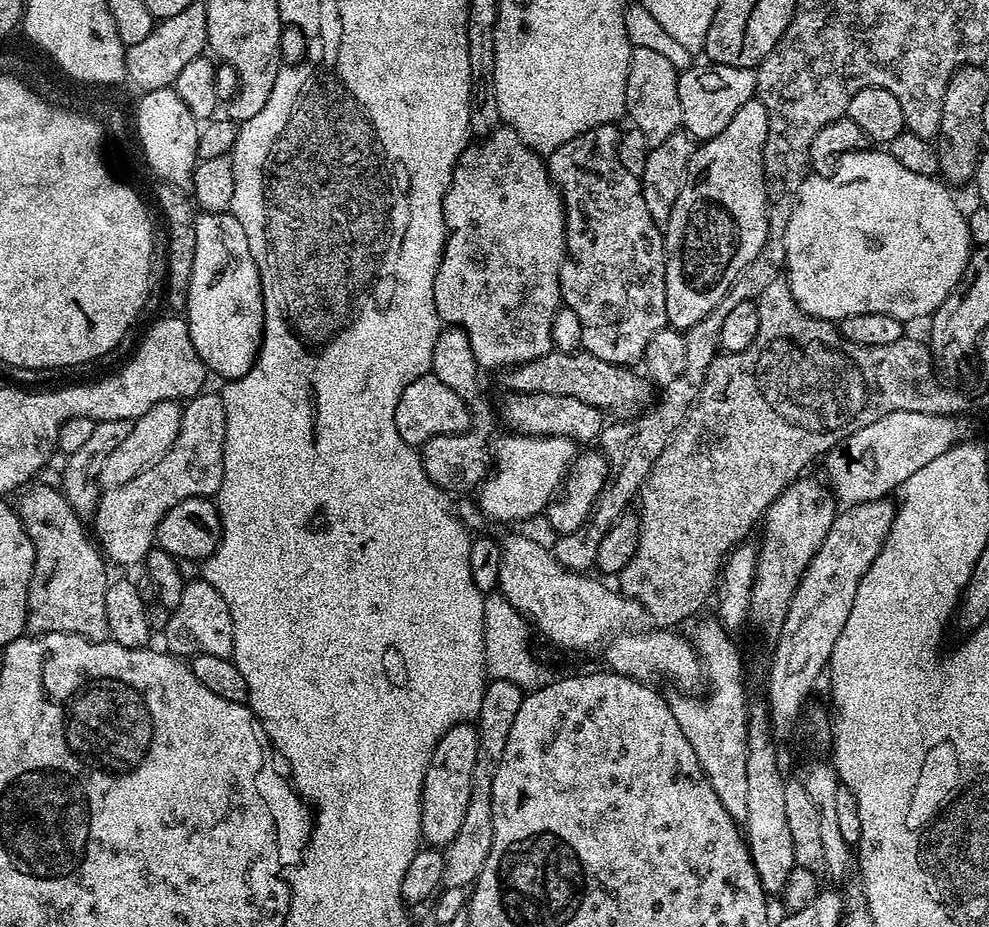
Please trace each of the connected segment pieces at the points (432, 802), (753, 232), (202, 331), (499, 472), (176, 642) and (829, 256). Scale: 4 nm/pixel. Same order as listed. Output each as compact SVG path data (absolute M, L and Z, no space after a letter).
M471 723L455 724L445 735L436 741L434 754L428 757L426 778L420 784L420 835L423 843L428 846L447 846L462 827L462 817L466 815L466 806L470 803L470 790L474 778L474 762L478 758L478 738L475 727Z
M759 98L745 102L730 118L726 130L722 134L714 134L714 138L703 141L693 151L692 161L688 163L688 177L684 179L682 190L678 194L678 202L674 202L674 210L670 210L670 218L664 234L664 257L666 258L666 318L674 329L692 328L734 286L734 282L758 258L762 246L768 241L768 191L764 181L764 147L766 146L766 106L762 106Z
M231 211L226 212L200 212L196 217L196 241L194 242L194 274L190 278L190 290L188 291L188 307L186 319L190 338L194 342L194 350L198 350L198 358L202 358L205 368L209 373L224 376L225 381L236 380L239 376L245 376L252 368L260 354L260 340L264 337L264 303L262 302L262 286L258 266L254 262L254 254L250 254L250 242L246 242L246 230L242 230L242 222L234 218Z
M504 435L508 436L494 446L490 475L478 488L478 508L487 519L528 520L541 515L561 491L568 467L578 455L578 444L565 436Z
M192 578L185 583L182 602L171 613L169 625L162 633L167 651L177 658L191 658L210 654L231 657L234 646L234 622L230 618L230 606L202 578Z
M888 150L851 152L840 159L834 174L829 176L810 174L807 176L796 196L796 205L784 235L786 279L794 294L794 302L798 302L798 306L806 314L816 316L820 320L833 322L845 320L854 314L890 314L890 318L898 318L905 322L920 320L923 316L924 319L931 317L932 313L938 310L938 306L942 306L942 302L946 302L948 295L954 291L958 282L964 277L970 255L968 218L965 209L962 210L956 205L955 198L947 190L949 191L939 179L913 174L910 170L906 170L906 166L900 165Z

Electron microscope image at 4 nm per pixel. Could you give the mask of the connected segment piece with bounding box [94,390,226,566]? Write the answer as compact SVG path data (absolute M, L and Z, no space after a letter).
M205 390L199 396L193 396L183 405L180 433L174 446L170 446L166 455L158 462L154 462L154 466L150 466L150 470L142 470L142 474L138 474L138 478L130 478L130 482L126 482L126 486L109 488L101 495L94 513L94 521L96 520L94 540L101 553L111 563L113 560L116 564L143 565L148 553L153 551L158 522L162 522L162 518L169 510L178 506L178 502L186 502L186 498L215 497L217 490L222 486L225 442L226 410L222 406L222 398L211 390Z

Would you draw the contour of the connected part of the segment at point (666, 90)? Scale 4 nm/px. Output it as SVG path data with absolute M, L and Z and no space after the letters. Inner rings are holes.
M633 48L630 54L630 70L626 78L626 116L627 119L646 138L648 145L661 144L670 134L681 131L684 119L682 106L678 102L678 78L680 72L670 66L662 54L654 50Z

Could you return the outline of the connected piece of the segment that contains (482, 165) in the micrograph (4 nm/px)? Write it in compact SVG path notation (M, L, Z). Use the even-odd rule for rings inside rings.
M497 126L492 133L479 142L472 142L460 155L460 161L452 175L450 186L444 195L444 226L447 229L444 241L444 253L438 266L438 274L434 278L434 306L441 321L445 325L460 328L470 338L470 350L474 350L474 358L481 369L496 368L507 370L518 364L542 358L553 351L552 327L554 318L562 307L560 299L560 268L566 259L564 247L564 203L560 201L560 193L552 177L548 175L548 165L541 153L534 152L520 141L518 134L507 126Z

